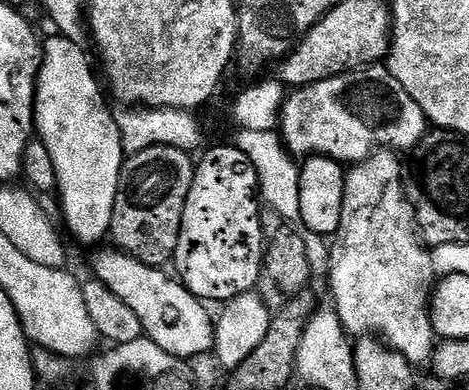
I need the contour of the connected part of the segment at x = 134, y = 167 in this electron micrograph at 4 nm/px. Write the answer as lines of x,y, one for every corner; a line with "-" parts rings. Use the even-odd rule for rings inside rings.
160,144
132,153
125,160
115,194
108,235
116,247
139,262
165,266
177,254
187,194
193,185
195,160
175,146

